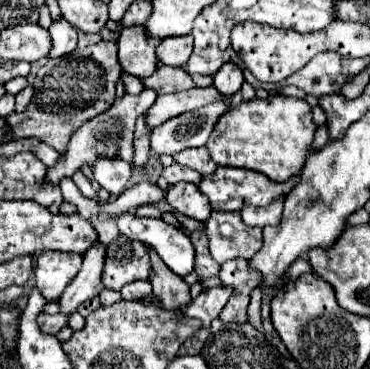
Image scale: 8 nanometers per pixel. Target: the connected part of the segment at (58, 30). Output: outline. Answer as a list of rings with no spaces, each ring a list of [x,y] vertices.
[[[65,20],[53,22],[49,28],[49,34],[51,34],[49,58],[61,58],[77,48],[77,30],[69,22]]]

